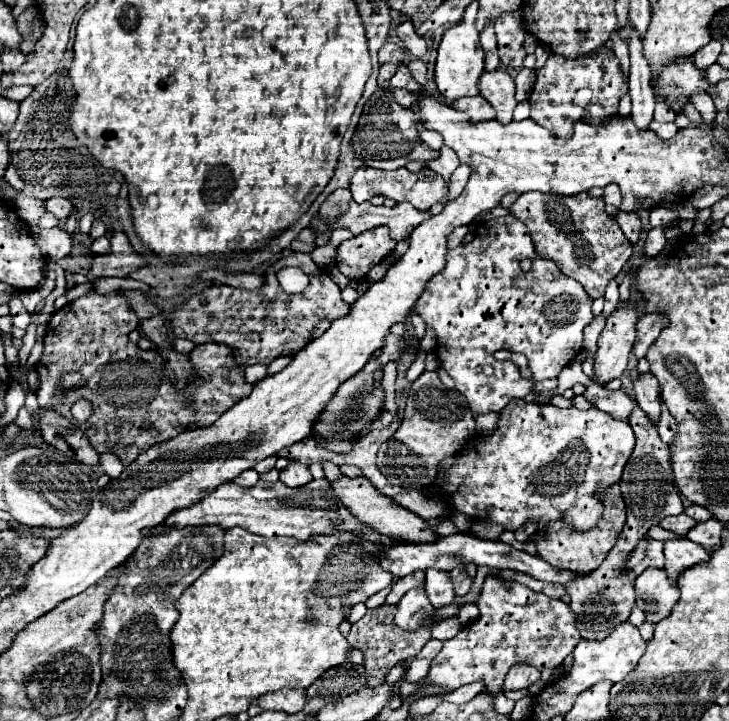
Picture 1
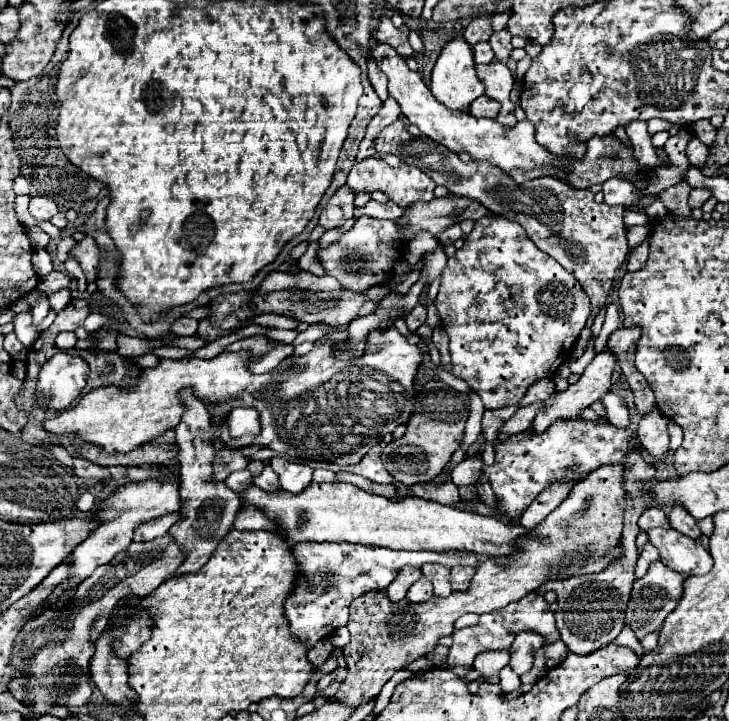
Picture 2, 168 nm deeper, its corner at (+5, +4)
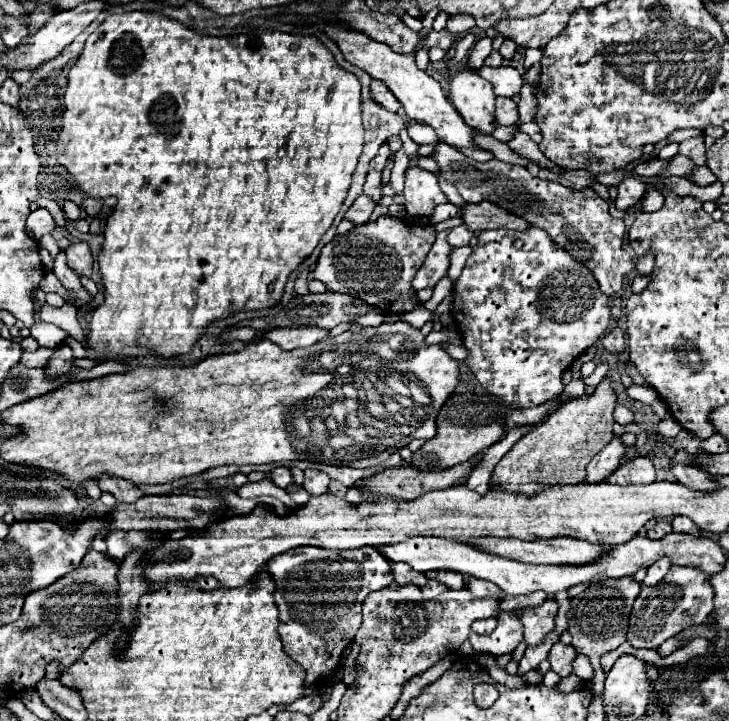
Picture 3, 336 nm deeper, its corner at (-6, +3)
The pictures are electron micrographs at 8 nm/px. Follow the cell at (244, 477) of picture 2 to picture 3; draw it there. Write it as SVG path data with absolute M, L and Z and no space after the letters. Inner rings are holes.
M264 478L260 482L248 482L248 484L240 486L238 496L240 498L256 498L256 500L280 500L286 506L290 506L290 500L292 500L292 496L288 496L286 490L272 484L270 478Z

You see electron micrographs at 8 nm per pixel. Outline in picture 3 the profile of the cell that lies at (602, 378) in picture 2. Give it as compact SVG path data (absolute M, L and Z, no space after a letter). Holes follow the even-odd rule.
M608 376L596 386L592 394L570 398L562 402L546 420L532 426L498 462L490 478L492 486L502 486L504 492L512 494L536 494L538 488L530 484L578 484L584 482L588 462L614 438L614 406L616 392Z

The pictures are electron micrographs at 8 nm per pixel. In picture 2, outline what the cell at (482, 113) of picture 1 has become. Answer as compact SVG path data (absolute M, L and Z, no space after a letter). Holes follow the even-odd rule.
M481 95L479 99L475 99L475 103L471 103L469 113L475 115L475 117L491 117L491 119L495 119L499 109L501 109L501 105L497 101L489 99L487 95Z

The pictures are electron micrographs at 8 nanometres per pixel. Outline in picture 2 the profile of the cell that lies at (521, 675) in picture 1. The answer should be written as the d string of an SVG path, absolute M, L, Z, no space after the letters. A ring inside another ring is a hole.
M521 631L521 635L517 635L517 639L511 645L511 661L509 661L511 669L517 675L527 673L533 665L535 651L541 649L543 645L545 645L545 641L535 631Z

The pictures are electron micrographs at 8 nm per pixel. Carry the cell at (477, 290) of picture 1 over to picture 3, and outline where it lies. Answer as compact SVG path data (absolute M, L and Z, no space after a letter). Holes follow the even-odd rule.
M532 226L524 232L504 232L504 228L480 232L478 244L466 260L452 294L452 316L468 350L464 364L492 396L514 408L532 408L558 396L564 390L562 372L586 348L596 344L610 324L608 296L600 292L592 272L556 248L548 234Z

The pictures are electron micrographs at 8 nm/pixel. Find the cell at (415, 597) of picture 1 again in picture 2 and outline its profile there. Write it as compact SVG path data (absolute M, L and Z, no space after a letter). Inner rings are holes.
M427 577L417 579L417 581L409 587L409 591L407 591L407 599L409 599L411 603L423 603L423 601L427 601L431 595L433 595L433 585L431 585L431 581L429 581Z

